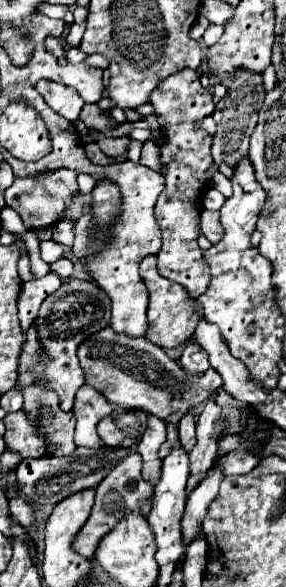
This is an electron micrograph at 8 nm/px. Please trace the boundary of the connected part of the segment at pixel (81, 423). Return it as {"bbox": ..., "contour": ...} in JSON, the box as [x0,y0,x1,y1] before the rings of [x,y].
{"bbox":[72,386,112,448],"contour":[[[80,386],[76,392],[76,400],[72,406],[72,412],[76,416],[76,446],[96,448],[102,446],[102,440],[96,434],[96,422],[112,412],[112,404],[106,402],[104,396],[98,394],[92,386]]]}

